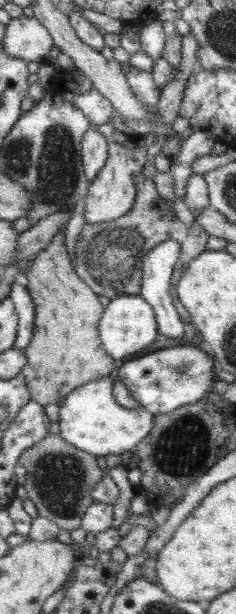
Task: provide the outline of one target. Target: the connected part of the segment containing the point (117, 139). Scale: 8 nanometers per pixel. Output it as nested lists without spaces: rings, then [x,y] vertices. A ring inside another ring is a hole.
[[[116,114],[108,124],[97,126],[97,131],[101,131],[110,143],[110,159],[93,181],[86,198],[85,219],[93,224],[117,220],[134,209],[138,201],[140,178],[151,159],[145,134],[128,128],[123,116]]]

